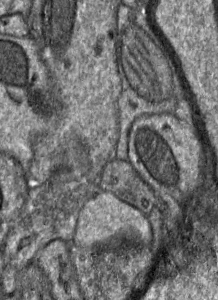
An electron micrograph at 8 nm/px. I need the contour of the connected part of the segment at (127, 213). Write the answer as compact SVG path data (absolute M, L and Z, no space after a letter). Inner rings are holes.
M98 191L81 209L73 244L84 248L97 248L117 243L148 246L153 241L153 232L148 215L122 201L111 192Z

